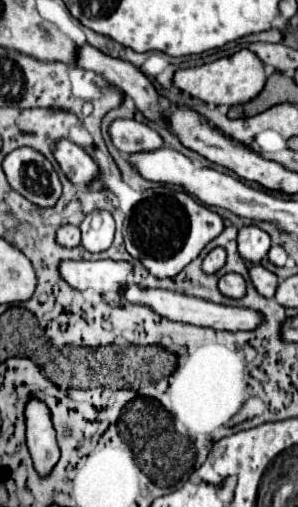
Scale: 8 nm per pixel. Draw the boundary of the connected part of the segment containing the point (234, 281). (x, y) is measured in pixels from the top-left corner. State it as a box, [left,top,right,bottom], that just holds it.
[219,273,247,299]

